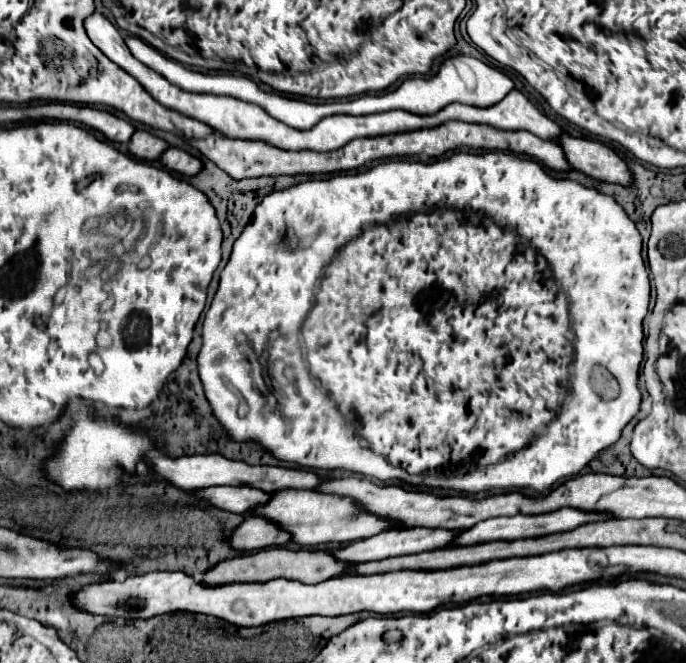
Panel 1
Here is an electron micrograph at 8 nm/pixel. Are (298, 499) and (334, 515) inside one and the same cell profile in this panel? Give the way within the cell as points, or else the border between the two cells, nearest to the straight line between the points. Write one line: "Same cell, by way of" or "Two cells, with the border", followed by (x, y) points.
Same cell, by way of (315, 510)

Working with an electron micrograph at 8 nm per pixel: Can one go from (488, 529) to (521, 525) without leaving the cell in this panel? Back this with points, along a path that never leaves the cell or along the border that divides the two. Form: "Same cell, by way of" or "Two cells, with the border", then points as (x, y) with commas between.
Same cell, by way of (499, 531)

